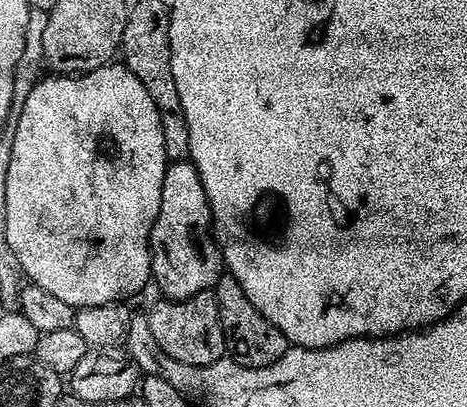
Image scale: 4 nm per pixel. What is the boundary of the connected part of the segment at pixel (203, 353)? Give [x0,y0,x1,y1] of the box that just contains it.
[146,291,228,368]

